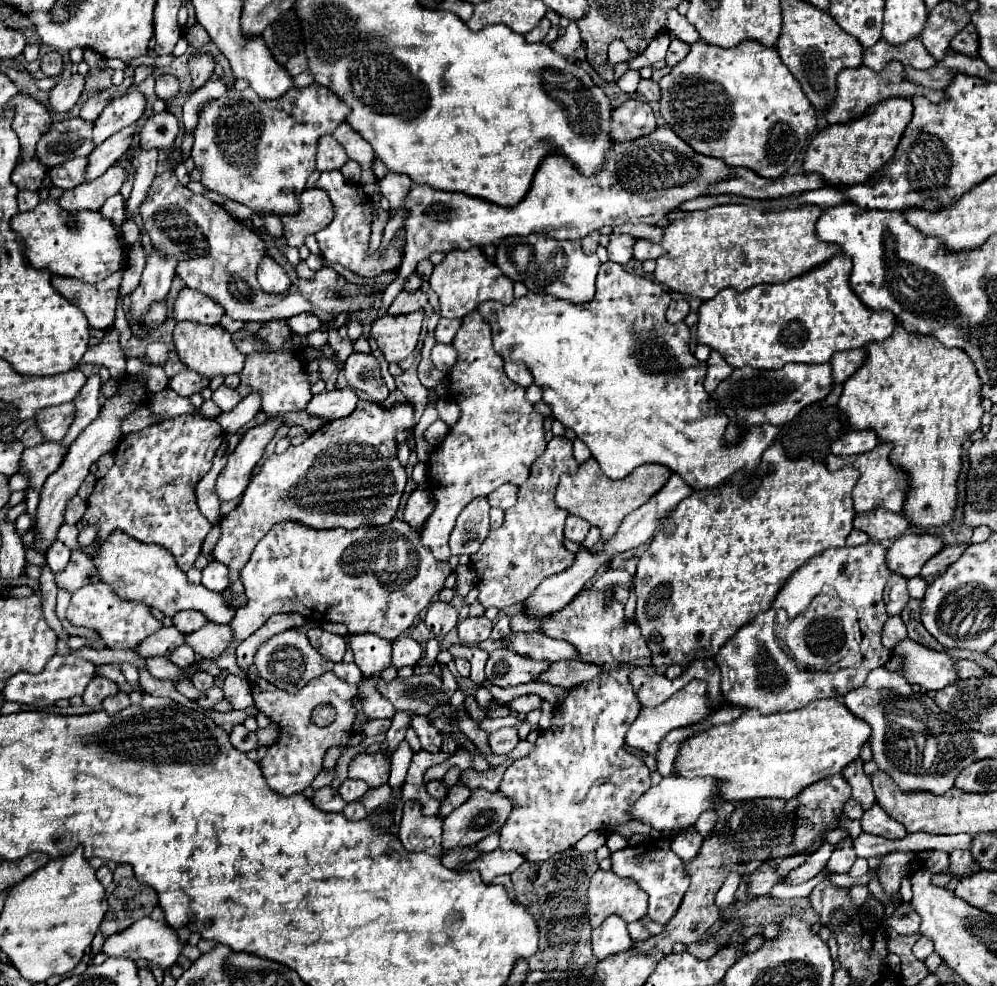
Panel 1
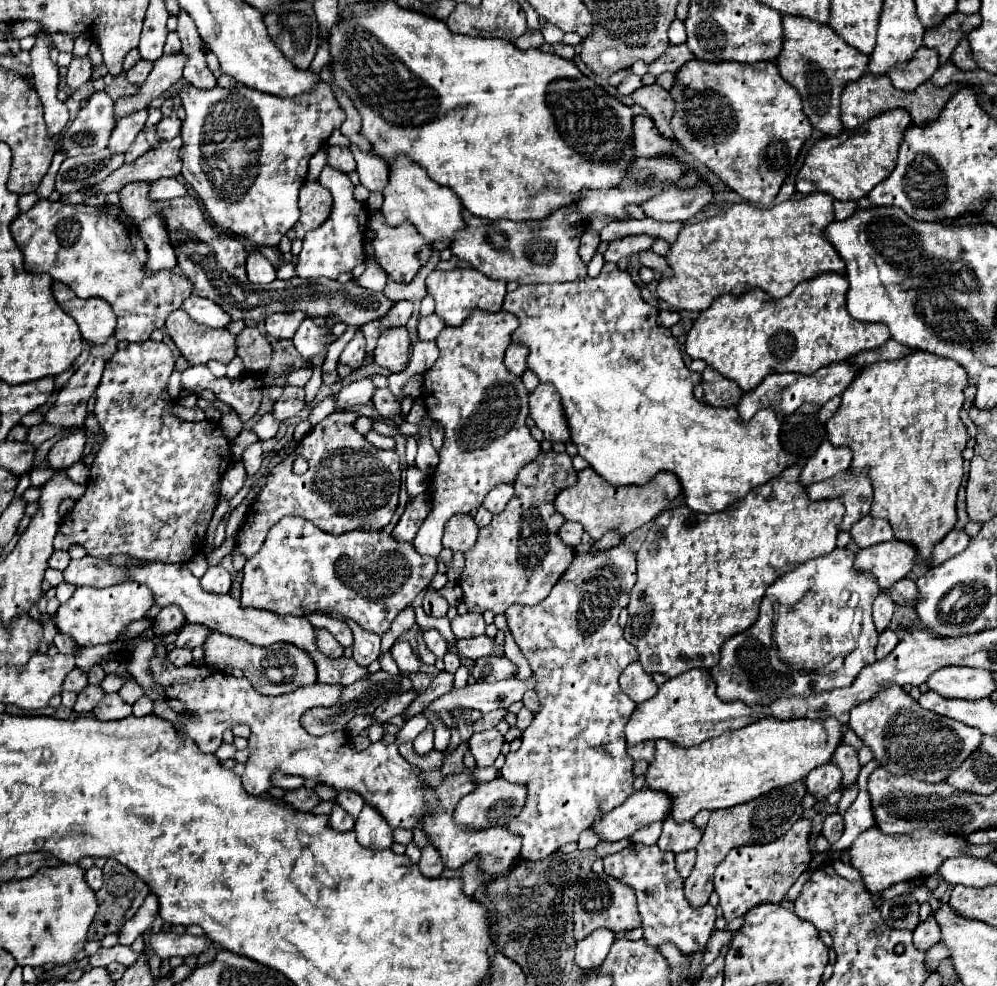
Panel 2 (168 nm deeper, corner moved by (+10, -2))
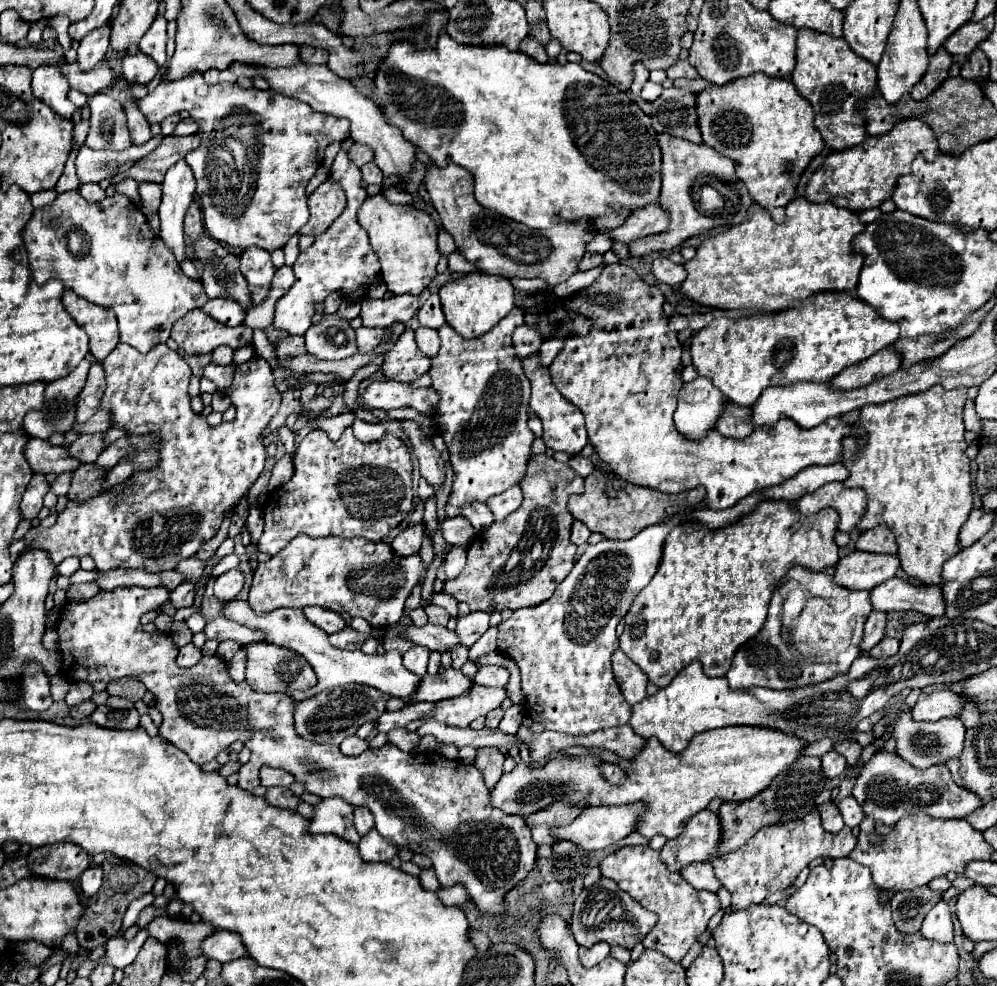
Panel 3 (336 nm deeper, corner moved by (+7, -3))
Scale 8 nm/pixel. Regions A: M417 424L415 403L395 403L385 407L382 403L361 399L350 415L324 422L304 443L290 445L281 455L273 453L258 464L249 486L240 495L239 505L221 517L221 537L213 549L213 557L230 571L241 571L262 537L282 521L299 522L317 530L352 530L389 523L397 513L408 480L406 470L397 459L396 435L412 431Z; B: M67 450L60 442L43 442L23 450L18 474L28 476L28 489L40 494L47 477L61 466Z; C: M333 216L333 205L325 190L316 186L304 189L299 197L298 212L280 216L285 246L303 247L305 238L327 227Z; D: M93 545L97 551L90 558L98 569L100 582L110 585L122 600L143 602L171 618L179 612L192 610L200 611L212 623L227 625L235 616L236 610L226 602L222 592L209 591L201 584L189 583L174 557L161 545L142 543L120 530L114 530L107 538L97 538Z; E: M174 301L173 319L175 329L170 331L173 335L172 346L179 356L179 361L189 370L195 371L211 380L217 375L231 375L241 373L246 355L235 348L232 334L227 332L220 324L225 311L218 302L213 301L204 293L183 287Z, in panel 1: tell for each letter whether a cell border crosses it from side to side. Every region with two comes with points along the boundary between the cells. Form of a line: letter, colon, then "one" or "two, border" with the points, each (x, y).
A: one
B: one
C: one
D: one
E: two, border (176, 323), (179, 321), (190, 321), (204, 324), (219, 324)

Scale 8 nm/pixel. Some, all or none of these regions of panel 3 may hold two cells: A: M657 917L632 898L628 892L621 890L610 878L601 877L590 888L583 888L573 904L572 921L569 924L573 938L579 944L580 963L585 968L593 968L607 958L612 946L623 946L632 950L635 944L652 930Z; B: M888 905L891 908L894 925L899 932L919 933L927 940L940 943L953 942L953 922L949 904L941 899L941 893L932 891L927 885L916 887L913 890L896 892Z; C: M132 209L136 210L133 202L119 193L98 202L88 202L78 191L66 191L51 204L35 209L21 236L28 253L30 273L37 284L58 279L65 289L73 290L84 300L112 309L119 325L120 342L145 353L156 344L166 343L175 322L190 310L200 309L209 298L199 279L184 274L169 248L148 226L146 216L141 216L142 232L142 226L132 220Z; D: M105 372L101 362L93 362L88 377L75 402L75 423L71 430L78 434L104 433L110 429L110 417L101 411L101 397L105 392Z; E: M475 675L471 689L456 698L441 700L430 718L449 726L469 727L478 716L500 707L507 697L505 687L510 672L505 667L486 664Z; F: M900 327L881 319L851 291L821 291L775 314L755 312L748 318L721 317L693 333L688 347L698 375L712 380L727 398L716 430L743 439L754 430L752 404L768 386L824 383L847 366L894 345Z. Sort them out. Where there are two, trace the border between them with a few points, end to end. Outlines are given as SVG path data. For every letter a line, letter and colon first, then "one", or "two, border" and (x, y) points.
A: two, border (579, 947), (581, 945), (587, 947), (601, 940), (605, 941), (610, 947)
B: two, border (941, 899), (925, 914), (921, 921), (919, 932)
C: one
D: two, border (100, 411), (96, 411), (84, 422), (75, 422)
E: two, border (474, 684), (487, 687), (504, 687)
F: two, border (727, 400), (730, 399), (750, 407)

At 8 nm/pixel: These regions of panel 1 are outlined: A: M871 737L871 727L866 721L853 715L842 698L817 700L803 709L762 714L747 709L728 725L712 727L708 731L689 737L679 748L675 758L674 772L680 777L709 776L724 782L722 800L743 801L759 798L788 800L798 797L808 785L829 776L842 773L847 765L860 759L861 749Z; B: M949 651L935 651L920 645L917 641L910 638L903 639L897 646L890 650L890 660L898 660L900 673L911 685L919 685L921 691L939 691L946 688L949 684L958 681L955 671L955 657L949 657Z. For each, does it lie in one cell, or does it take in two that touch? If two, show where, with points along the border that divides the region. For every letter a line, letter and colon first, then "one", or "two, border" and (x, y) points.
A: one
B: one

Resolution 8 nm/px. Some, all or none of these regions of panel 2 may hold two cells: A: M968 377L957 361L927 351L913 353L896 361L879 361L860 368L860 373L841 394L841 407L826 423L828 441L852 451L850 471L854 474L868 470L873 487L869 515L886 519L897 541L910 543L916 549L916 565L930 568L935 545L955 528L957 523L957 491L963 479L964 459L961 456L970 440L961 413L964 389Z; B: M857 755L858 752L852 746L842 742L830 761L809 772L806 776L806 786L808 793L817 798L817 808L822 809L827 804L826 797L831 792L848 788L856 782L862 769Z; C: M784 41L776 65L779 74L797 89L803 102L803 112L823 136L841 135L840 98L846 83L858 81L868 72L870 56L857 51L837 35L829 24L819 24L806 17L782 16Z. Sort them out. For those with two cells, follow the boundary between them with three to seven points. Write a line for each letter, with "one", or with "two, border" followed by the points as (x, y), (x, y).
A: one
B: two, border (830, 761), (841, 771), (841, 787)
C: one

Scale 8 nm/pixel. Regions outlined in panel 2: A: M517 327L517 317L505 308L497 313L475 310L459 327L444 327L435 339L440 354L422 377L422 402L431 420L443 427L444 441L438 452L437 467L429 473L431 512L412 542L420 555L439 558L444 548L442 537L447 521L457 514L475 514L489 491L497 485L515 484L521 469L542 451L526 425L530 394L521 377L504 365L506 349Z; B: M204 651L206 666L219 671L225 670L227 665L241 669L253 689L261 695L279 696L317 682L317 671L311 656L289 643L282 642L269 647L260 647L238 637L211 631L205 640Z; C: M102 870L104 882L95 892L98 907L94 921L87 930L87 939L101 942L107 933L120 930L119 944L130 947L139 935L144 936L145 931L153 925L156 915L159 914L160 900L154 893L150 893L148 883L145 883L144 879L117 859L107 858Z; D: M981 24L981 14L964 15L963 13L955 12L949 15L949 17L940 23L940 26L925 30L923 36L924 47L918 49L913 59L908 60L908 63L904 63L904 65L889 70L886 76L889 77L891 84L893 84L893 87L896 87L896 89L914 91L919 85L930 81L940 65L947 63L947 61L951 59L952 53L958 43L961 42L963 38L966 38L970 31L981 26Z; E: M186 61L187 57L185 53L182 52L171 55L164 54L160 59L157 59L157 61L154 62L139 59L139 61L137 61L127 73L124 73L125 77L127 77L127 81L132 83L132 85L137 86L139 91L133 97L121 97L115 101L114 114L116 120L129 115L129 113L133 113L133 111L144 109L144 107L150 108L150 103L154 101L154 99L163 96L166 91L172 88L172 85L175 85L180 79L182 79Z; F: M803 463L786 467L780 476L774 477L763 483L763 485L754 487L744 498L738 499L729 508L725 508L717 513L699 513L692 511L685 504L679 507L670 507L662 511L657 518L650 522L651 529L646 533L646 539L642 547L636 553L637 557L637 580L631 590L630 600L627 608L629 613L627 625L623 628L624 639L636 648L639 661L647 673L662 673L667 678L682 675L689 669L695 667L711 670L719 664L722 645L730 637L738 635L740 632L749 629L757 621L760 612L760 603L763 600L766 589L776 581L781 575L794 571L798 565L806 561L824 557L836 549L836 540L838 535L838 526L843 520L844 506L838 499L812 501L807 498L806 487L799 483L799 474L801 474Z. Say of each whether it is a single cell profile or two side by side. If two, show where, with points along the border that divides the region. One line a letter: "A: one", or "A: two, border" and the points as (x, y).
A: one
B: one
C: two, border (150, 893), (135, 912), (120, 930)
D: two, border (924, 46), (937, 51), (940, 64)
E: two, border (154, 62), (150, 73), (140, 88)
F: one

